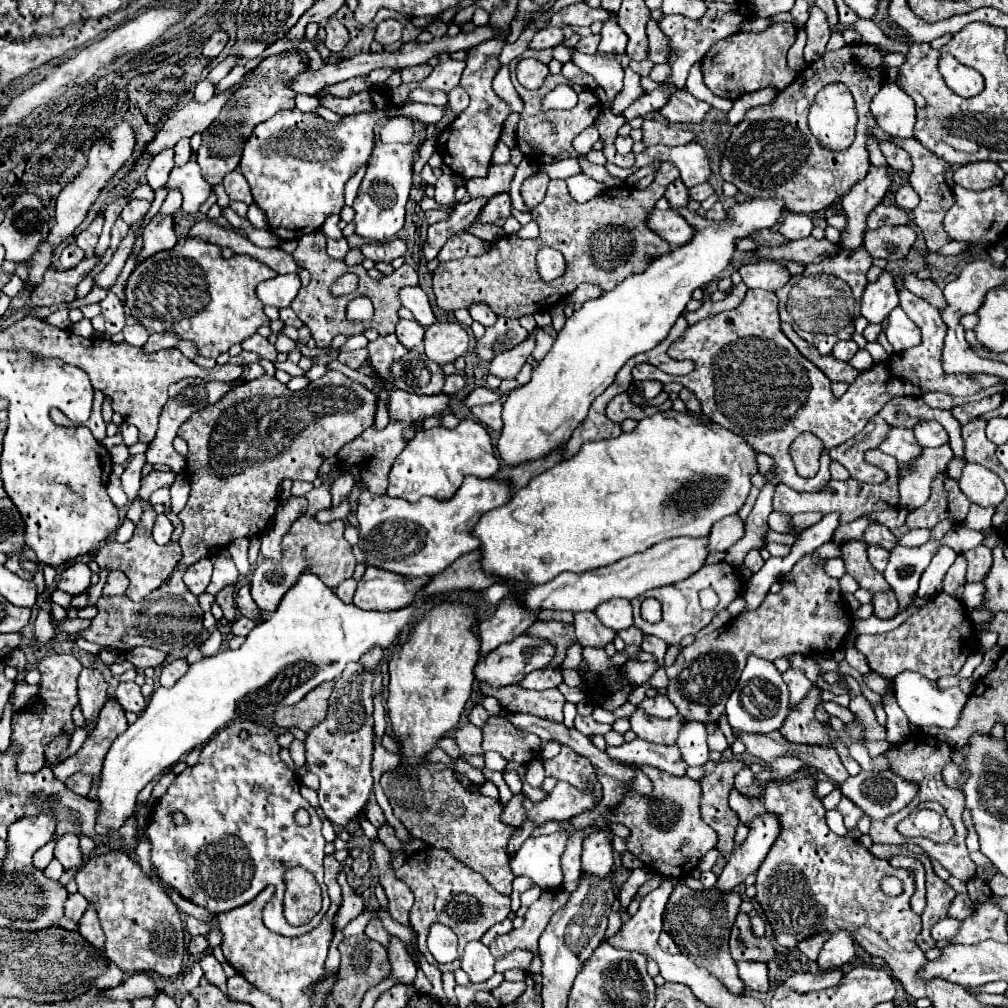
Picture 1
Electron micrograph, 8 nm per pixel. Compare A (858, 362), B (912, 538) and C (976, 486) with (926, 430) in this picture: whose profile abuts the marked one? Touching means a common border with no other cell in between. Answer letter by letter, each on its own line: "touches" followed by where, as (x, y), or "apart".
A: apart
B: apart
C: apart

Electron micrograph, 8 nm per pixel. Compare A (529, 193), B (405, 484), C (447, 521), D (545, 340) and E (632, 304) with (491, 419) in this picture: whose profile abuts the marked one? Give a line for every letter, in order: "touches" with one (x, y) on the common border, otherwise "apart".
A: apart
B: touches (480, 422)
C: apart
D: apart
E: touches (501, 416)

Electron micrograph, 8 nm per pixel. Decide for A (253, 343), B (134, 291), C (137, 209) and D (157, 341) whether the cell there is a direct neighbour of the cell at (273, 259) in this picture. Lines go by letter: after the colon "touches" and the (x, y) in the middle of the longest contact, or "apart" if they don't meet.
A: apart
B: touches (261, 262)
C: apart
D: apart

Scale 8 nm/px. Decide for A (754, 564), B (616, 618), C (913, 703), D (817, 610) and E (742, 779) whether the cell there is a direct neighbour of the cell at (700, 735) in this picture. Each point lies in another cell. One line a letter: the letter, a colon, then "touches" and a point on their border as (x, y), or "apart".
A: apart
B: apart
C: apart
D: touches (696, 720)
E: apart

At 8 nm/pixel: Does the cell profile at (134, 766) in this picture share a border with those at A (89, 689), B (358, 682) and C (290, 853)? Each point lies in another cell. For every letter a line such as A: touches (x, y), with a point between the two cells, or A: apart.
A: apart
B: touches (344, 667)
C: touches (239, 721)

